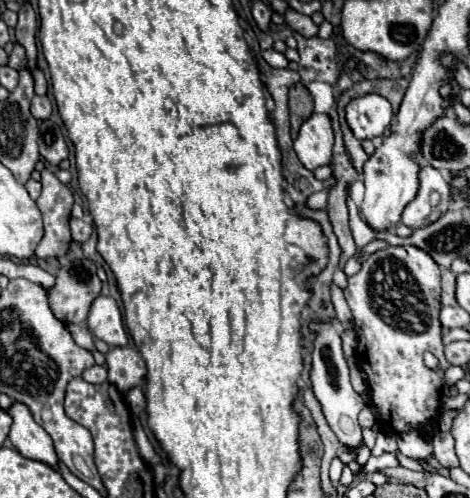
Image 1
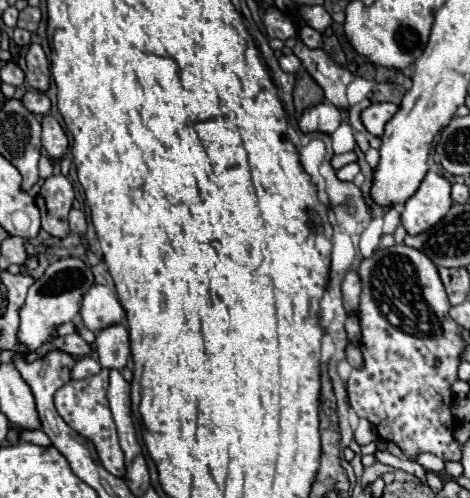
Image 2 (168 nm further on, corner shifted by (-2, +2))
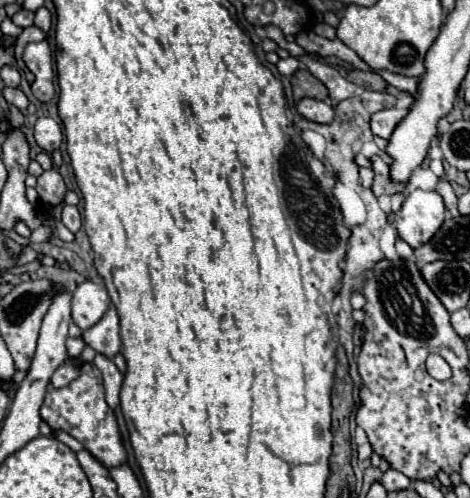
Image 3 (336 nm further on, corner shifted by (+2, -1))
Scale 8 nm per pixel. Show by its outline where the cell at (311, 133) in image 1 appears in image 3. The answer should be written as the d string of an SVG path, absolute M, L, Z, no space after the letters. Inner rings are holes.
M301 99L297 105L297 111L313 123L323 123L329 125L333 121L333 107L325 101L315 101L315 99Z

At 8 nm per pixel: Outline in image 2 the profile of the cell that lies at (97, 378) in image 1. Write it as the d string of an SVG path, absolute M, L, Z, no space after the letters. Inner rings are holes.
M83 356L83 358L77 358L73 370L71 370L71 378L73 380L83 380L87 376L93 376L101 370L101 364L95 360L95 356Z

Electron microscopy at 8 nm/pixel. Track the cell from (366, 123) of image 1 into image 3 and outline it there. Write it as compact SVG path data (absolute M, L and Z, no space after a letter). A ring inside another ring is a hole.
M397 107L373 113L371 115L371 131L373 131L373 135L389 139L391 131L399 123L399 119L403 119L403 115L407 115L407 109L397 109Z

